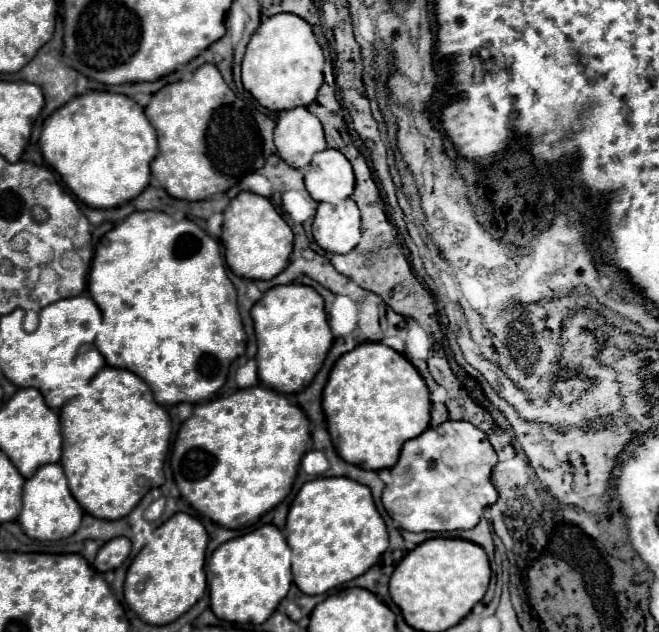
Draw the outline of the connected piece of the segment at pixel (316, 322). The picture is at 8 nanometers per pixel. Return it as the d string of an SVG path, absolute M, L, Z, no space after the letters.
M303 284L275 286L267 290L253 306L251 318L259 346L255 360L261 384L281 394L297 394L309 386L315 374L321 370L323 360L333 344L321 294Z

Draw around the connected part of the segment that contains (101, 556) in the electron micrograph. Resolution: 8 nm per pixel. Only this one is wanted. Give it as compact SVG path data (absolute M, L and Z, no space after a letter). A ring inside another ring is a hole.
M113 538L105 546L99 548L93 566L101 574L109 572L109 570L115 570L115 568L119 568L127 560L129 552L131 552L129 538Z

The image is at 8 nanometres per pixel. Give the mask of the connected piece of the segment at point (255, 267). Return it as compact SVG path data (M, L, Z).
M239 192L223 212L221 242L225 246L227 266L233 274L249 280L271 280L289 264L293 232L267 198L255 192Z

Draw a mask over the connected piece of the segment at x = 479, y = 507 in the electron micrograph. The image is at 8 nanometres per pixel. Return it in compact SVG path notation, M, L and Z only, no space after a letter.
M447 420L437 428L425 430L421 436L407 440L401 450L399 462L391 468L393 484L383 490L383 506L397 522L397 528L409 532L451 532L469 530L477 526L483 510L497 502L499 494L491 484L491 468L497 464L497 454L489 444L485 432L475 428L471 422Z

